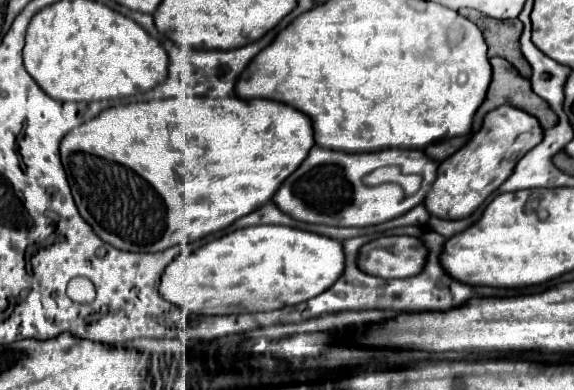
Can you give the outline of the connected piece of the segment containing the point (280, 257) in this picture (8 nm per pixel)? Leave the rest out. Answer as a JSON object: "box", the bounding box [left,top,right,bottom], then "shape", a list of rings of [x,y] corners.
{"box":[159,225,345,315],"shape":[[[255,225],[237,229],[201,247],[195,253],[181,253],[163,273],[159,291],[161,295],[179,305],[185,313],[205,313],[205,315],[229,315],[229,313],[257,313],[275,311],[287,305],[297,305],[323,291],[327,291],[345,271],[345,253],[341,243],[317,235],[311,231],[301,231],[283,225]]]}

